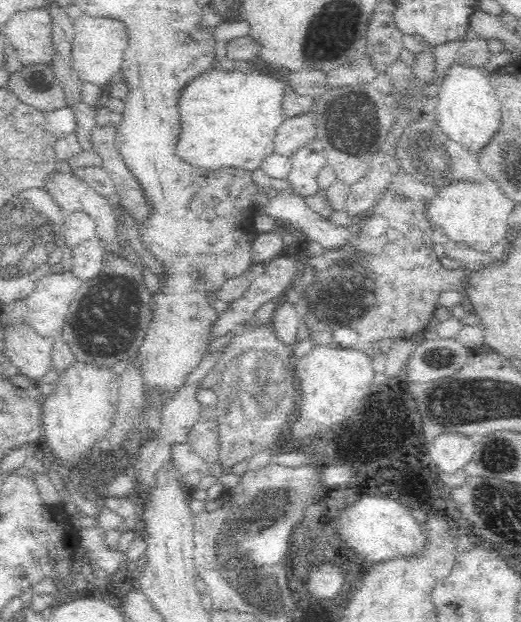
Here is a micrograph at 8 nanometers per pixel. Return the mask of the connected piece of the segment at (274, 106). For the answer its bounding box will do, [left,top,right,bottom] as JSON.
[178,64,290,172]

